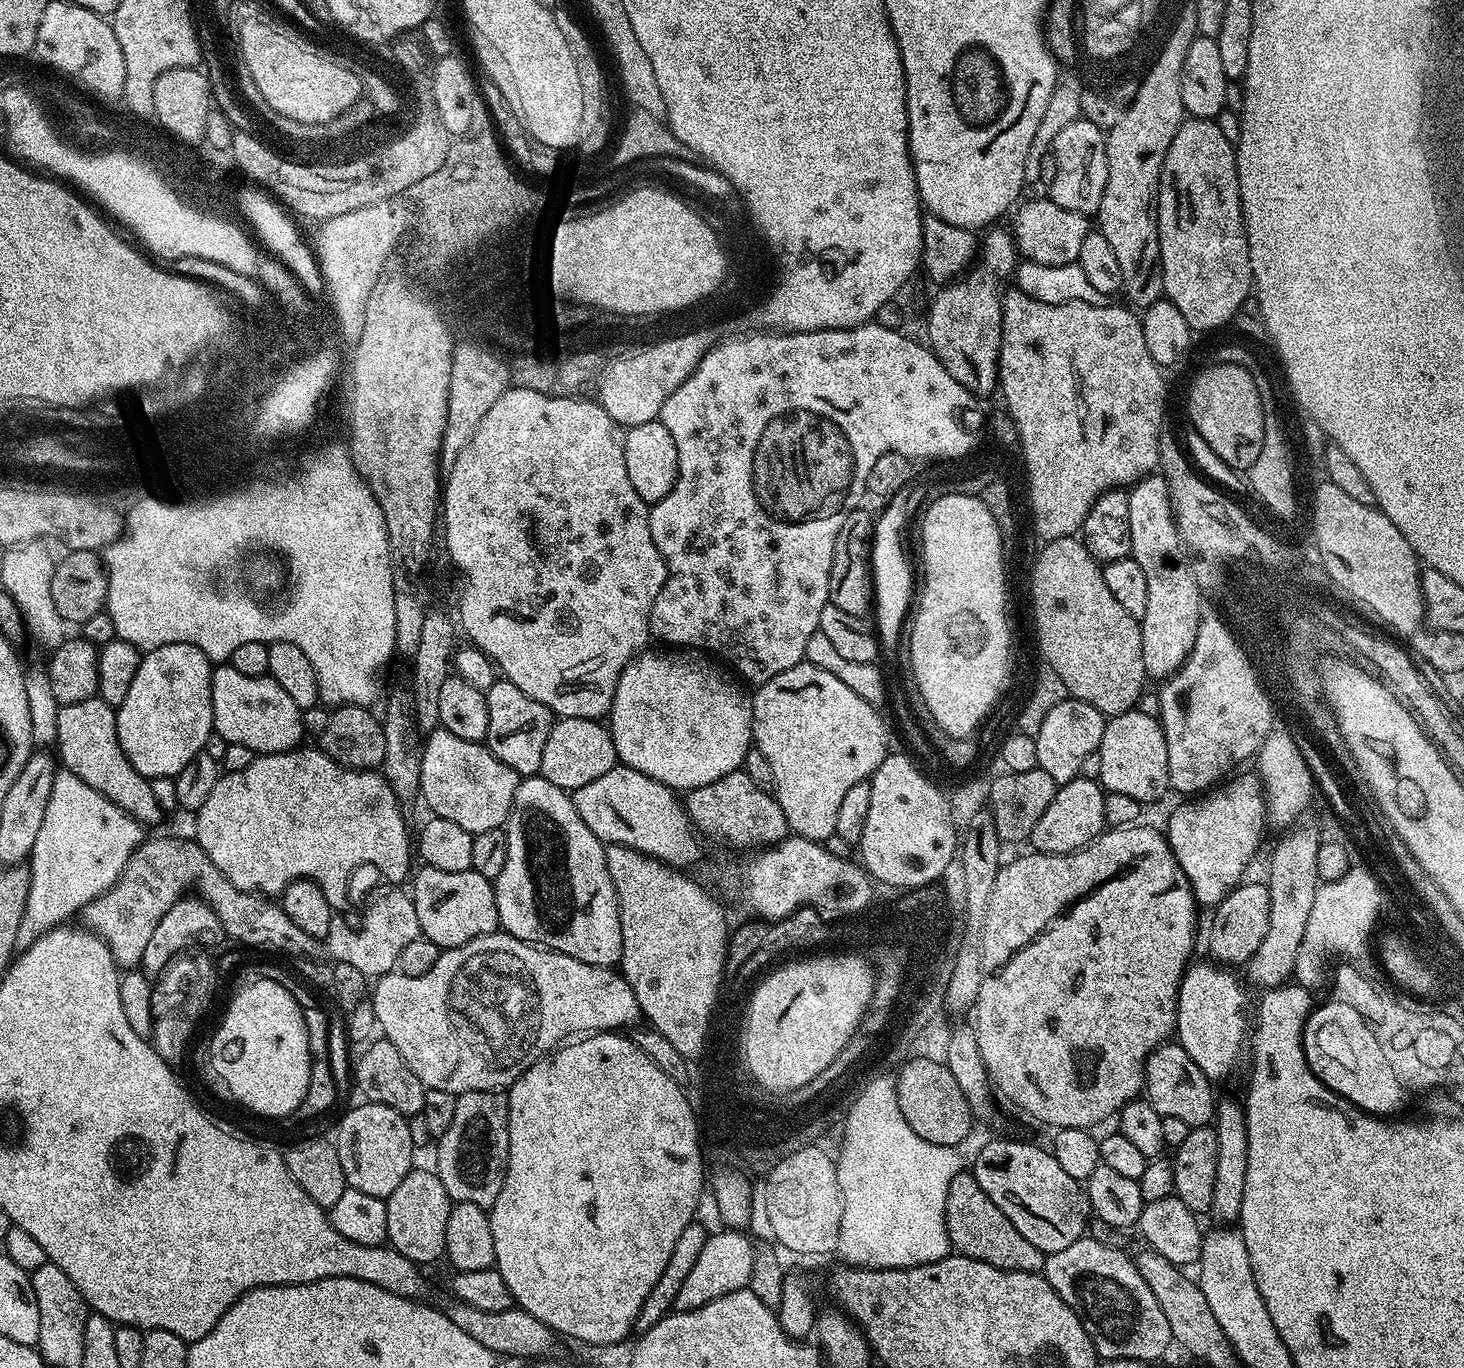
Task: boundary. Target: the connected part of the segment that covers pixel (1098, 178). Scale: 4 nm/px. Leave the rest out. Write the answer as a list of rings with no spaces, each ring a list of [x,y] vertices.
[[[1083,118],[1070,122],[1063,130],[1058,130],[1050,140],[1050,156],[1056,159],[1056,173],[1051,173],[1047,185],[1047,195],[1062,210],[1074,210],[1078,214],[1091,217],[1100,209],[1102,190],[1106,190],[1108,163],[1106,162],[1106,132]]]

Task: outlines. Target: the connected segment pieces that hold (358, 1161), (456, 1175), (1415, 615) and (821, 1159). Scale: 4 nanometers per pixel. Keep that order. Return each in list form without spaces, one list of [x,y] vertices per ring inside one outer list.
[[[360,1102],[340,1120],[334,1143],[338,1150],[338,1162],[342,1162],[342,1174],[346,1174],[349,1188],[362,1190],[362,1194],[386,1198],[398,1190],[398,1182],[412,1171],[414,1149],[405,1116],[390,1110],[390,1106]]]
[[[499,1091],[464,1092],[456,1098],[450,1130],[438,1138],[434,1171],[453,1201],[488,1210],[498,1198],[508,1165],[508,1101]]]
[[[1321,482],[1317,492],[1319,499],[1312,499],[1316,507],[1311,512],[1316,516],[1316,528],[1320,528],[1320,548],[1324,552],[1324,560],[1328,560],[1327,579],[1332,579],[1346,595],[1353,596],[1362,607],[1369,608],[1394,631],[1415,633],[1424,620],[1424,599],[1420,589],[1422,564],[1410,542],[1406,542],[1402,530],[1398,530],[1398,526],[1394,526],[1394,522],[1390,522],[1390,518],[1386,518],[1379,508],[1357,502],[1350,498],[1350,494],[1338,490],[1338,486]]]
[[[820,1146],[804,1147],[783,1158],[774,1168],[763,1187],[764,1210],[774,1234],[773,1239],[790,1252],[804,1256],[824,1256],[836,1252],[838,1234],[841,1230],[842,1206],[841,1187],[838,1186],[838,1176],[835,1159],[829,1157]]]

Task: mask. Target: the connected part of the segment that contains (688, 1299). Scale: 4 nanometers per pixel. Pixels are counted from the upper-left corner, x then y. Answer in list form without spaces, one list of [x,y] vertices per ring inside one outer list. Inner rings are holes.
[[[740,1230],[720,1231],[709,1235],[702,1254],[698,1254],[698,1262],[694,1262],[690,1274],[680,1283],[675,1311],[698,1310],[698,1306],[706,1306],[706,1302],[714,1302],[714,1298],[722,1298],[722,1294],[734,1294],[734,1290],[748,1287],[754,1263],[753,1241],[748,1241]]]

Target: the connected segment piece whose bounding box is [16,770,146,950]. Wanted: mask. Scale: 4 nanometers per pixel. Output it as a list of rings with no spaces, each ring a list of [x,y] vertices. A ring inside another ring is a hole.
[[[67,770],[54,778],[50,802],[46,802],[46,818],[38,830],[38,842],[30,857],[30,888],[26,894],[26,910],[18,926],[17,949],[28,948],[51,928],[61,927],[79,913],[91,900],[98,899],[116,885],[116,879],[146,839],[145,825],[138,823],[114,806],[94,786],[86,786],[82,778]]]

